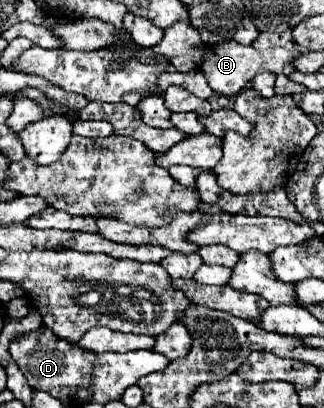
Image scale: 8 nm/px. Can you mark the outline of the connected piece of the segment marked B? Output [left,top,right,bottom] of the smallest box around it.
[202,41,300,97]

